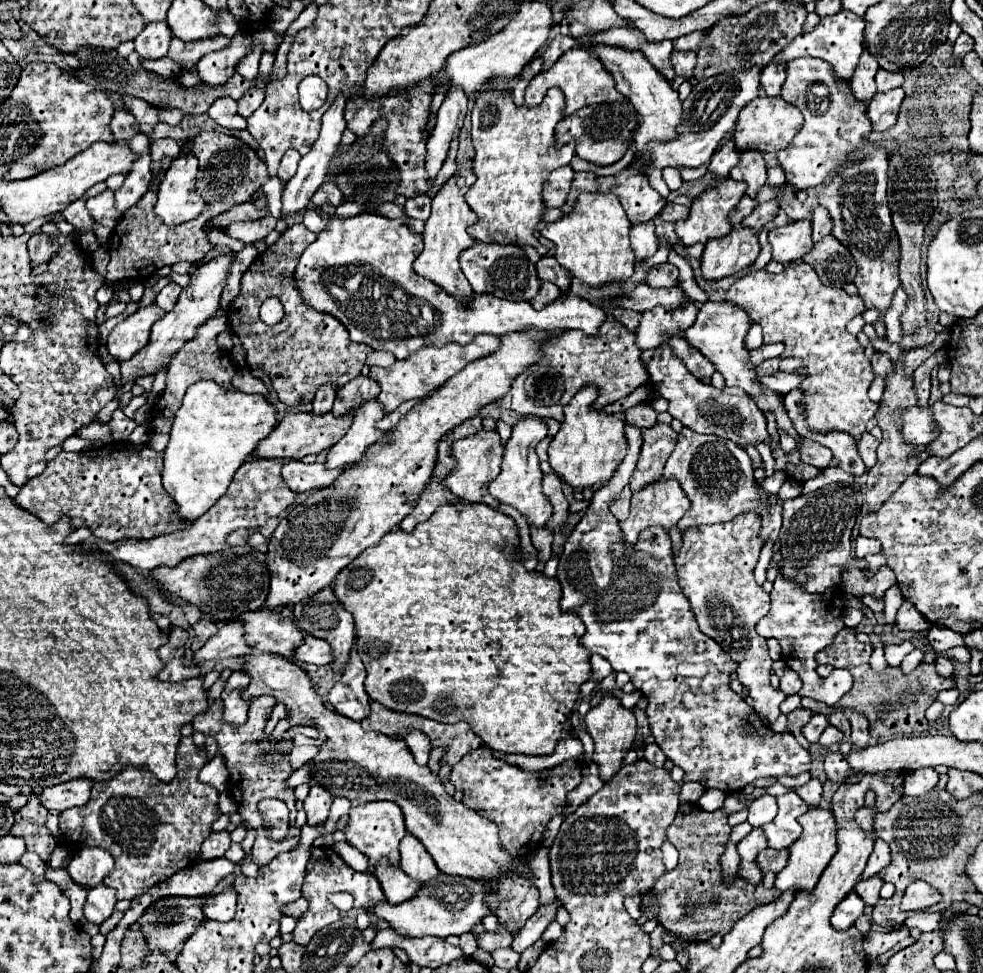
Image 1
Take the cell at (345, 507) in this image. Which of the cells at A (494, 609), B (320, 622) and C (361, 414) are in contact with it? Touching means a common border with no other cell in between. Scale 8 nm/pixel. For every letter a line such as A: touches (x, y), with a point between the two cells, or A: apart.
A: touches (362, 552)
B: touches (313, 595)
C: touches (366, 451)

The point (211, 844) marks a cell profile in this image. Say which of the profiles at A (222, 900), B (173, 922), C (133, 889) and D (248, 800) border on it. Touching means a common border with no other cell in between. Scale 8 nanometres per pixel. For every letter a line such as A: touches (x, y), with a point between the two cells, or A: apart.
A: apart
B: apart
C: touches (202, 843)
D: apart

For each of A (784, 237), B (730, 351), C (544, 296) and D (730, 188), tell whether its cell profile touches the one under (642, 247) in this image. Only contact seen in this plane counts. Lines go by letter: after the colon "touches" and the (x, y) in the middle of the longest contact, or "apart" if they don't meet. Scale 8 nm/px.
A: apart
B: apart
C: apart
D: apart

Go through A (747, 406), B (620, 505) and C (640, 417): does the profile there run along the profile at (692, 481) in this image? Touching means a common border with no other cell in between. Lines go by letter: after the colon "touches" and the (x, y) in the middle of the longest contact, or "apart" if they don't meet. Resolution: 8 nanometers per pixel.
A: touches (714, 435)
B: apart
C: apart

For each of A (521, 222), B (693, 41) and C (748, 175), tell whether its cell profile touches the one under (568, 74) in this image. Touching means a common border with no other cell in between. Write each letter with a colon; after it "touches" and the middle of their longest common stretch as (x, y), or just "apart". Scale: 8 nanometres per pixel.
A: touches (544, 96)
B: apart
C: apart

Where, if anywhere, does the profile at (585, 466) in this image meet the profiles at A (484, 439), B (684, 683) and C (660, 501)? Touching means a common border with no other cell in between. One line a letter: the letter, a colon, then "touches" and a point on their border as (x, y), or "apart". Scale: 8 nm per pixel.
A: apart
B: touches (620, 460)
C: apart

